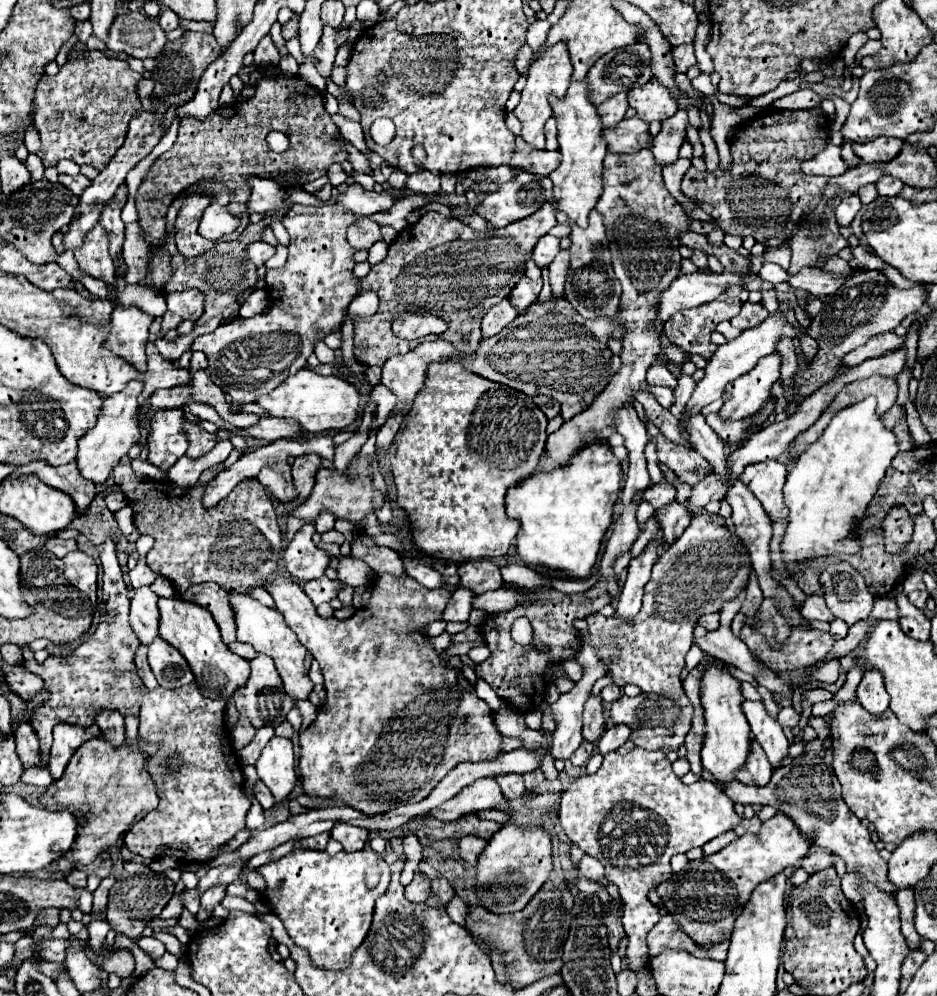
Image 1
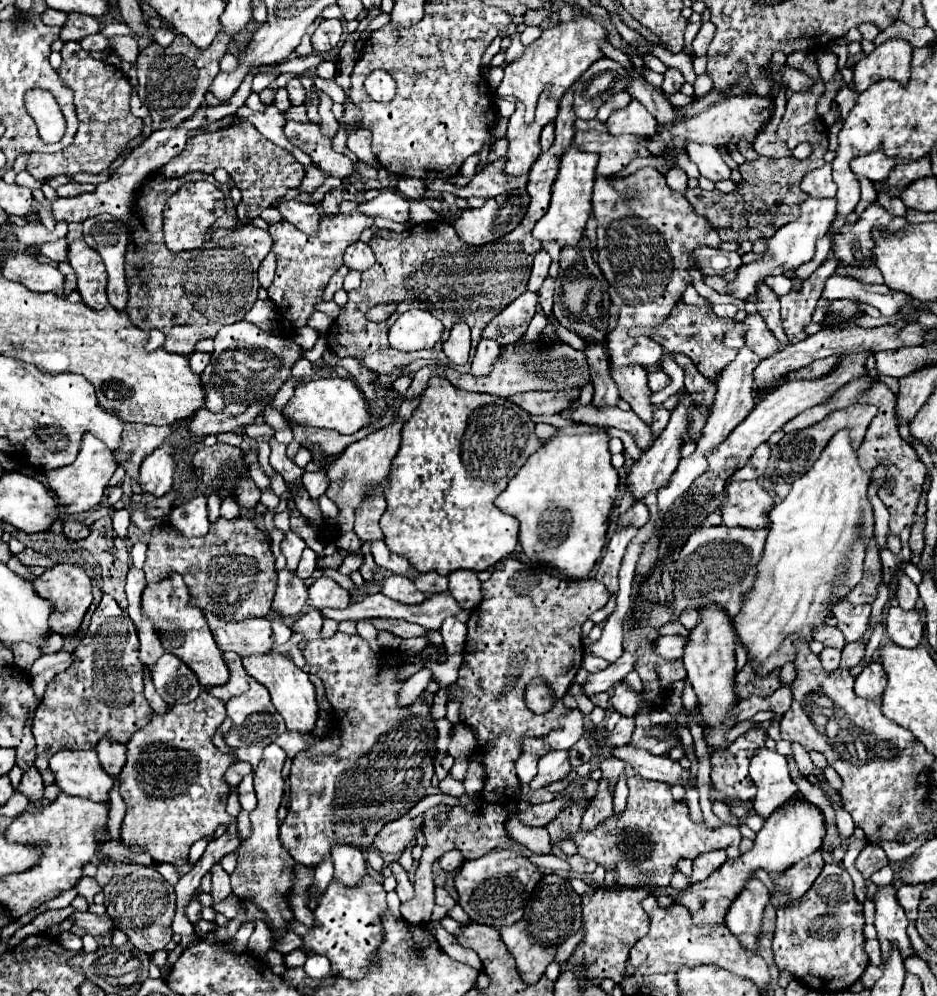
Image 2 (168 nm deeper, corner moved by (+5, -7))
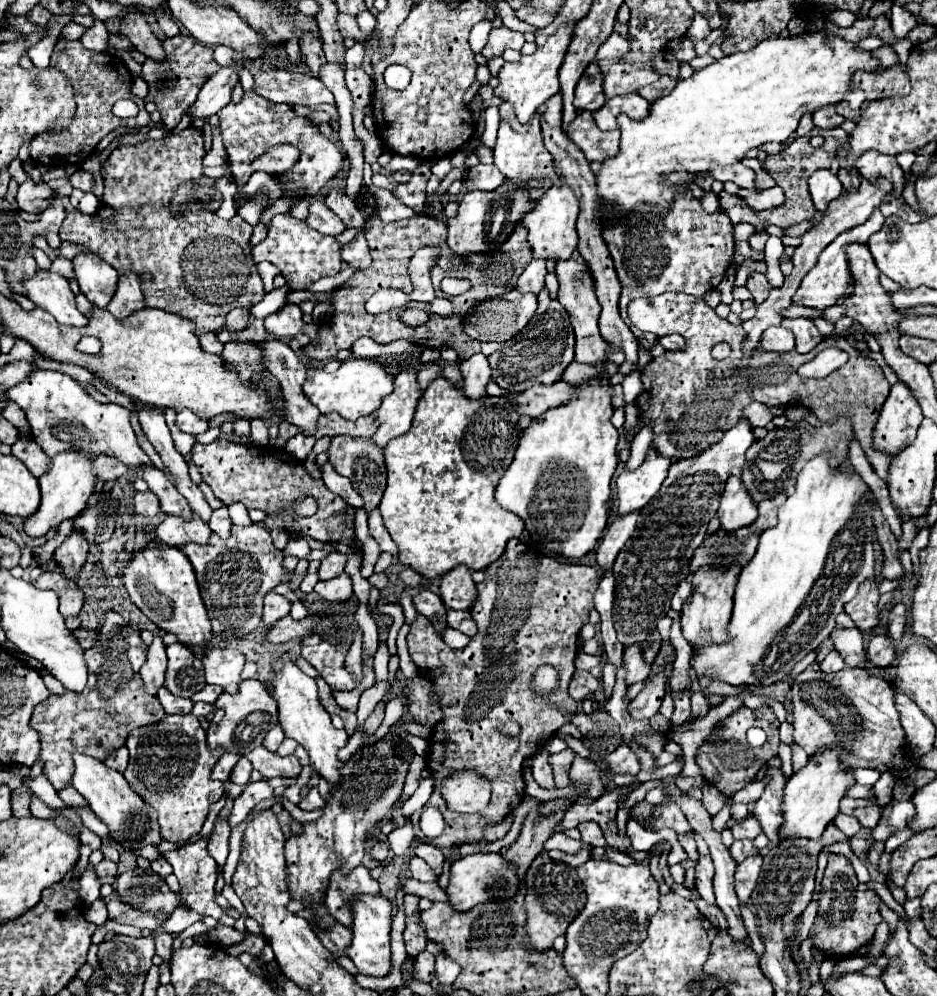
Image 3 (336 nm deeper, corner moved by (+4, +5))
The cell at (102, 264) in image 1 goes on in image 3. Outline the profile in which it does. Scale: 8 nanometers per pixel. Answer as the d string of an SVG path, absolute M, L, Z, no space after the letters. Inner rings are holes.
M82 251L74 259L74 271L76 281L80 285L80 291L88 297L88 301L96 307L106 307L116 291L118 271L104 263L98 255L92 251Z

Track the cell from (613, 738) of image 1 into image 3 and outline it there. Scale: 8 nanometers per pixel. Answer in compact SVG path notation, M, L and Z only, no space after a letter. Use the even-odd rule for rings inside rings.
M658 673L646 683L646 687L636 695L636 699L630 701L628 715L638 721L652 719L658 713L664 695L666 695L666 677L664 673Z

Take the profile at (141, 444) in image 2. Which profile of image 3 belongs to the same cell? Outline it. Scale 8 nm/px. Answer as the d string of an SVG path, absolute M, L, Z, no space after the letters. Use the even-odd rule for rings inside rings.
M110 455L96 457L96 475L98 475L98 479L110 481L114 477L124 475L126 471L128 471L128 467L124 463L120 463L116 457L110 457Z

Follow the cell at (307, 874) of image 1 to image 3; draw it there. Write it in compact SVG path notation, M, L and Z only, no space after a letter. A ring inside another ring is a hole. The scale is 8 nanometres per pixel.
M354 895L350 903L352 911L352 943L346 947L346 955L354 961L362 975L382 977L390 973L390 923L392 905L384 895Z

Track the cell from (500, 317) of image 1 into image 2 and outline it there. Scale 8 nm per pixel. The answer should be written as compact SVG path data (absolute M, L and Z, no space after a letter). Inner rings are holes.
M481 339L479 345L477 345L477 353L473 357L473 363L471 363L471 369L469 373L475 375L475 377L485 377L491 373L491 367L497 363L497 357L499 357L499 345L493 343L491 339Z

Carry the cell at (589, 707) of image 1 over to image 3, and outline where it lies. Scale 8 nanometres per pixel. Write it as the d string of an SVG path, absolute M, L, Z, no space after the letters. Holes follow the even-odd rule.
M566 747L564 751L560 751L556 755L550 755L550 765L554 769L554 783L556 783L556 787L570 785L568 771L570 771L570 765L572 765L574 757L576 757L576 751L572 751L570 747Z

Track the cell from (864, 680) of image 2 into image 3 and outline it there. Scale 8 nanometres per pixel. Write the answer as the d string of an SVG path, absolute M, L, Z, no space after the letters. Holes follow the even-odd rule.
M876 635L870 639L870 643L866 647L866 655L868 655L868 661L872 663L872 667L884 669L884 667L890 667L892 661L896 659L896 649L888 637Z

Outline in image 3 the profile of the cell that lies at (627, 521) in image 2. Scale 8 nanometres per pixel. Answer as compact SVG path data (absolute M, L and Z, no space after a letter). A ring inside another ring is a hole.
M630 511L630 513L620 515L612 521L612 525L608 527L606 535L602 537L602 541L596 549L596 561L602 569L612 567L612 563L618 557L620 549L632 537L632 533L636 529L636 523L638 523L638 517L640 517L640 511Z

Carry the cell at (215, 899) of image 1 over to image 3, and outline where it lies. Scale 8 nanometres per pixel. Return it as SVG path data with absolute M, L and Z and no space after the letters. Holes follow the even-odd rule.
M218 821L214 825L212 837L208 841L208 853L214 857L218 867L224 867L228 857L228 837L230 837L230 825L228 821Z

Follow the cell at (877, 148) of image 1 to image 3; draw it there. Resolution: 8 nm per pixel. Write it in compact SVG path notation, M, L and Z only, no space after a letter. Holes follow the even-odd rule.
M866 151L856 161L856 169L866 179L878 179L878 177L890 179L894 183L894 191L892 193L894 195L902 195L902 189L904 189L904 171L896 163L896 157L884 155L880 151Z

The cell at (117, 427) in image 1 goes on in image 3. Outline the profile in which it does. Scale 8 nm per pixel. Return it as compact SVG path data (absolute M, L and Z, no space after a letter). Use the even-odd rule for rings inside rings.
M64 451L64 453L58 453L56 457L52 457L48 471L40 477L42 503L40 503L36 515L28 517L26 525L24 525L24 531L30 537L46 535L50 531L50 527L60 525L68 517L76 517L86 507L86 501L92 495L94 483L96 483L96 473L92 469L92 463L94 463L94 455L82 453L82 451Z

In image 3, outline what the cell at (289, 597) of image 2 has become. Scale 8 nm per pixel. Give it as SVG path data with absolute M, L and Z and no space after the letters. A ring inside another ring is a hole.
M270 591L264 599L264 617L262 617L262 627L268 629L272 623L276 623L276 619L282 619L290 613L292 601L288 601L284 595Z

